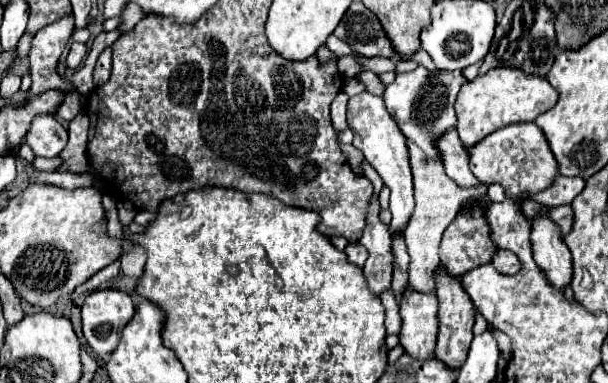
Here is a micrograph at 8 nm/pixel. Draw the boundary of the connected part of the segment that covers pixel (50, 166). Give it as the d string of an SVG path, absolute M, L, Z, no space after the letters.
M35 157L33 161L33 167L39 171L55 171L61 164L62 160L60 157L55 158L43 158Z

